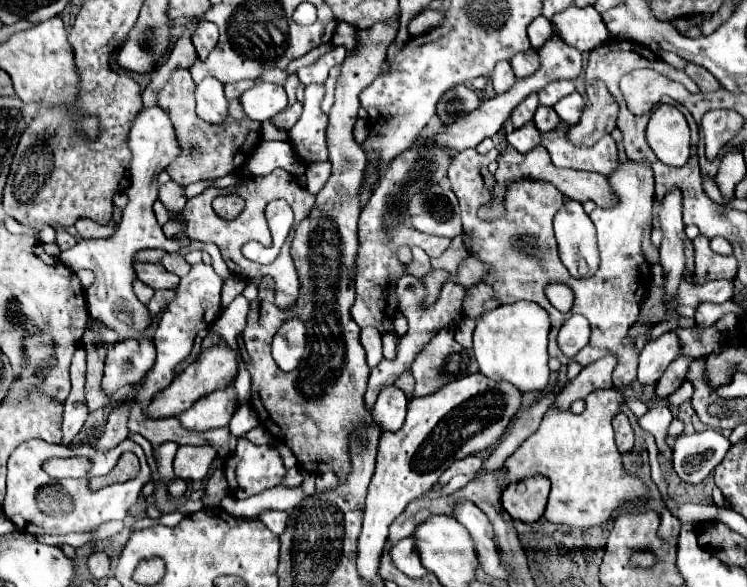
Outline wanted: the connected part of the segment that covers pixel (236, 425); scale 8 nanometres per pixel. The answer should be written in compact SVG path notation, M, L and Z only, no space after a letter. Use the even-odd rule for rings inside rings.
M239 405L239 409L235 411L231 423L227 425L229 433L233 437L243 437L247 431L251 431L253 427L259 425L259 417L255 415L255 409L251 405Z

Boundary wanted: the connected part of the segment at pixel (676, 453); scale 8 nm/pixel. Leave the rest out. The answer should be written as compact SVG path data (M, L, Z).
M721 431L679 435L673 445L673 469L685 483L701 483L729 451L729 439Z

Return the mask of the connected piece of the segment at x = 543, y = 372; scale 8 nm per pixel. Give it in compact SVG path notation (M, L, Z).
M517 301L511 305L499 305L485 311L473 331L473 351L479 363L479 371L495 381L509 381L521 393L541 393L549 381L547 367L547 335L549 315L537 303Z

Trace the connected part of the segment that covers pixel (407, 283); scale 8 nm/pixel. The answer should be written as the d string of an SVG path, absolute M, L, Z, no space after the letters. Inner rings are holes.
M407 275L405 279L399 279L397 283L397 299L399 299L399 311L407 317L409 321L409 333L403 335L397 343L397 357L393 361L381 361L375 369L371 369L371 375L369 375L369 383L367 383L367 391L365 391L365 403L367 407L371 409L377 395L381 393L381 389L385 389L387 385L393 385L395 379L411 369L417 353L445 327L453 324L456 320L461 317L461 303L463 303L463 297L465 297L465 287L459 285L459 283L453 283L453 281L447 281L443 283L441 287L441 293L437 297L437 301L433 305L425 305L425 285L421 283L421 279L413 277L413 275Z

